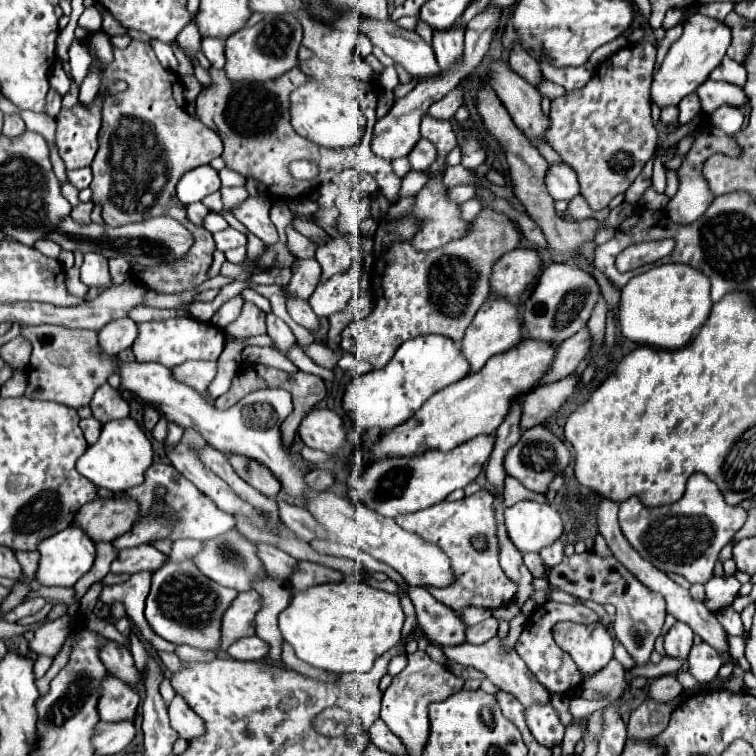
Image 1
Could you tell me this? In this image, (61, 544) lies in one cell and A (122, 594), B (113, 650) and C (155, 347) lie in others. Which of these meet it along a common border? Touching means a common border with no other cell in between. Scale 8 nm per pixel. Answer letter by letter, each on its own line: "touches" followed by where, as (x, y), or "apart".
A: apart
B: apart
C: apart

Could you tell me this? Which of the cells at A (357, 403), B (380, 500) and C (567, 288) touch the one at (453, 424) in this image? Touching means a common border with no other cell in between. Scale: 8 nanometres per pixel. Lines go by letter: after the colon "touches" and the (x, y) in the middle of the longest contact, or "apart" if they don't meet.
A: touches (426, 401)
B: touches (431, 448)
C: touches (542, 340)

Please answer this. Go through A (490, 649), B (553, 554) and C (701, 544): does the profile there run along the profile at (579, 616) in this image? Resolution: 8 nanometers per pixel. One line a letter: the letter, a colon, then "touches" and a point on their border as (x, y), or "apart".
A: touches (526, 663)
B: apart
C: apart

